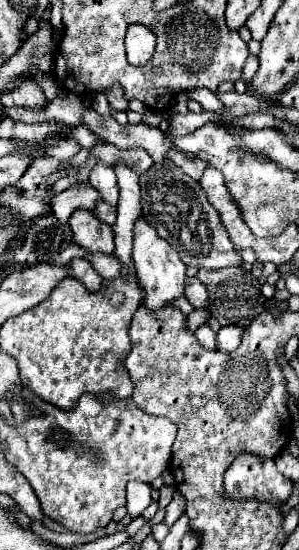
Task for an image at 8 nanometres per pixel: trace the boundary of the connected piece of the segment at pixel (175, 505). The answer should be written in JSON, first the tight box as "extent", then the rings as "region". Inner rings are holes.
{"extent":[166,491,186,525],"region":[[[176,491],[174,493],[174,499],[170,501],[170,505],[166,507],[166,525],[172,525],[182,513],[184,513],[184,507],[186,507],[186,501],[184,501],[184,497]]]}

